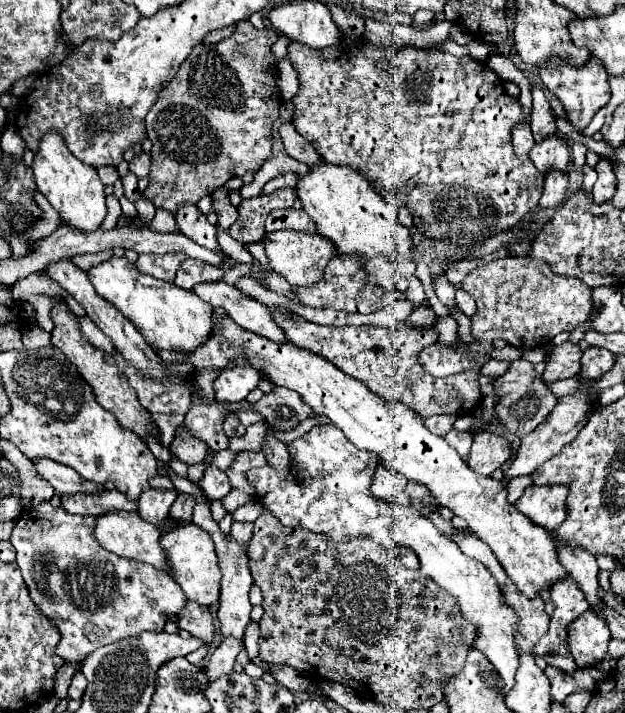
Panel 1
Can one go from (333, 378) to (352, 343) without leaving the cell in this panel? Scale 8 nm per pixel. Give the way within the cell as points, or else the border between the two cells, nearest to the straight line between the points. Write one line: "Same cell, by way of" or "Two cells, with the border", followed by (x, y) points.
Two cells, with the border (315, 354), (321, 355), (321, 357), (333, 363), (337, 369), (362, 383)

